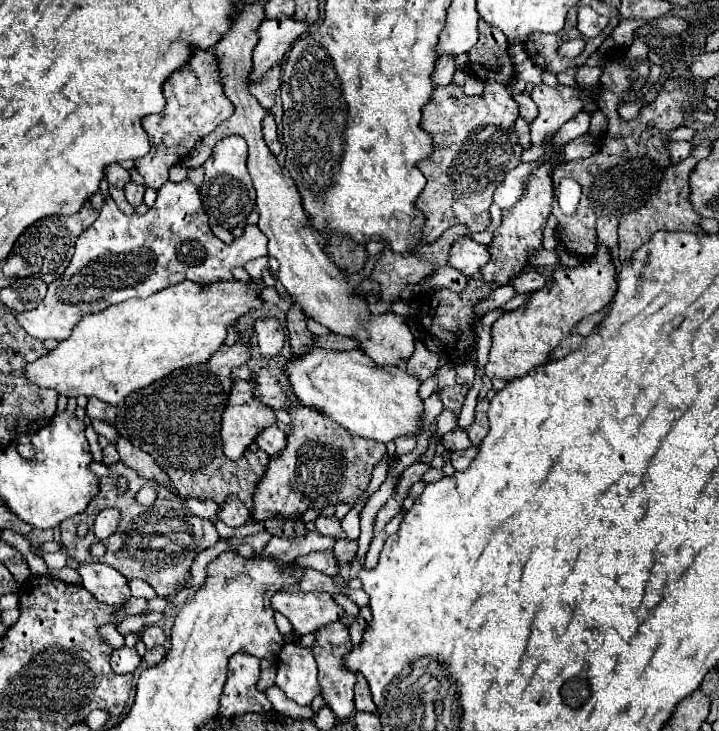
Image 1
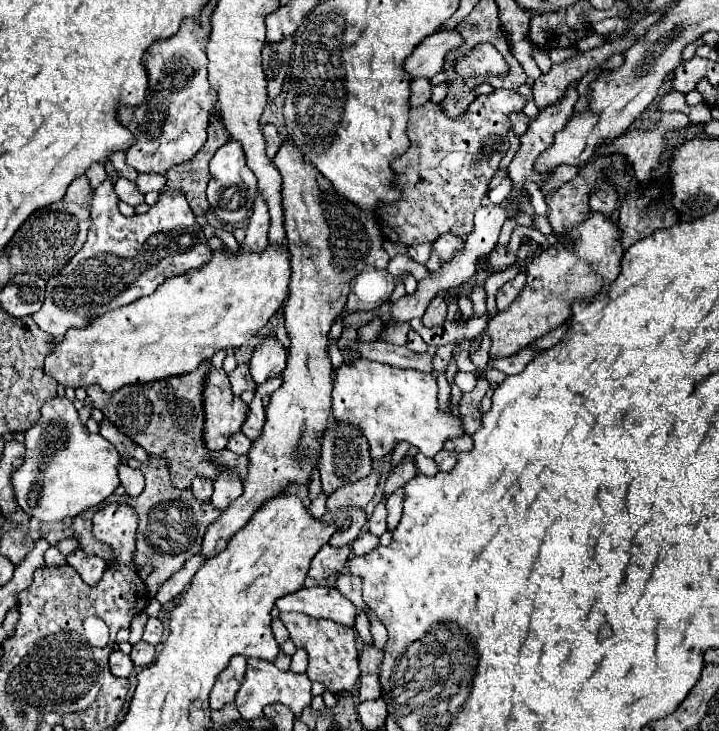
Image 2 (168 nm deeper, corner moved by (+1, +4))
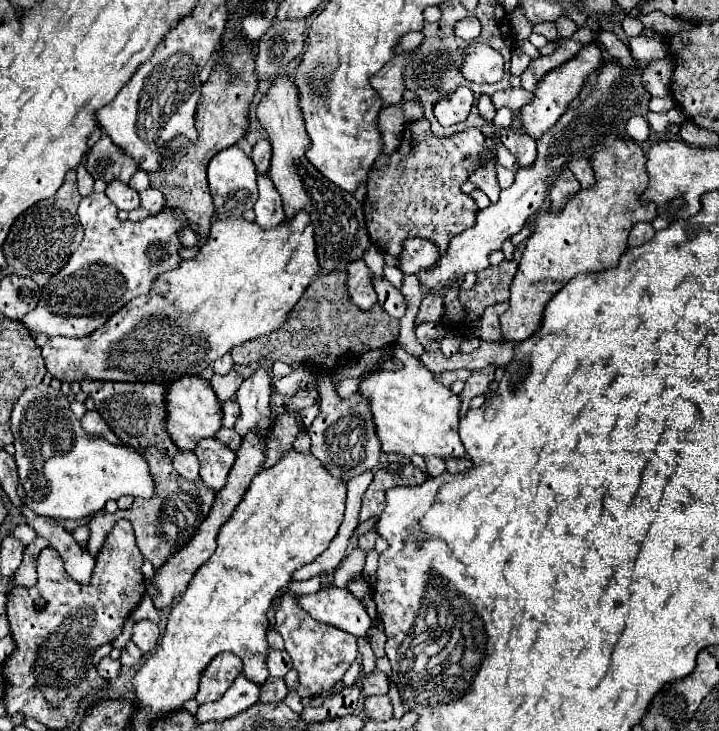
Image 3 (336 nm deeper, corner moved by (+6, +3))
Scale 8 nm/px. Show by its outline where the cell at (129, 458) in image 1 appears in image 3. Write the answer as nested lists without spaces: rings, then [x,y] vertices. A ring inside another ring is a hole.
[[[88,410],[88,412],[82,416],[80,424],[82,424],[84,432],[90,434],[90,436],[104,438],[104,440],[108,440],[108,442],[112,442],[112,444],[118,444],[118,442],[120,442],[120,440],[116,438],[116,434],[108,428],[108,424],[100,418],[100,414],[98,414],[96,410]]]

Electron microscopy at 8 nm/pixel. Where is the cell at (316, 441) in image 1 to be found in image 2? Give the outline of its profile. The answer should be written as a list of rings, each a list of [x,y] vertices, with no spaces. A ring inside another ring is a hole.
[[[283,143],[279,153],[273,157],[281,177],[283,177],[283,209],[285,209],[285,231],[287,231],[287,249],[291,253],[291,283],[289,283],[289,297],[285,299],[285,327],[287,335],[291,341],[289,347],[289,357],[287,357],[287,367],[281,373],[283,383],[281,387],[271,395],[269,405],[265,407],[265,427],[263,433],[257,441],[253,441],[253,447],[249,451],[249,471],[243,481],[243,495],[237,497],[221,515],[215,523],[205,533],[203,539],[203,549],[201,553],[209,559],[225,549],[229,539],[241,531],[241,525],[247,525],[251,515],[267,503],[269,499],[281,495],[287,485],[297,483],[297,485],[309,485],[311,483],[311,471],[317,469],[317,459],[321,459],[321,439],[323,433],[329,427],[339,425],[339,421],[333,417],[331,411],[331,391],[333,391],[333,365],[329,357],[329,329],[331,323],[343,313],[345,303],[347,303],[347,293],[349,293],[349,283],[355,275],[359,275],[365,265],[371,265],[375,269],[385,269],[389,263],[387,253],[383,251],[383,239],[381,231],[377,225],[377,219],[353,203],[345,201],[337,191],[331,187],[323,175],[319,175],[309,163],[301,159],[301,151],[291,143]]]

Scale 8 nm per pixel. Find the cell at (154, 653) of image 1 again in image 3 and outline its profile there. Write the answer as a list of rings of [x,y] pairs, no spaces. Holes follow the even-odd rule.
[[[128,642],[128,644],[122,648],[122,654],[120,654],[122,666],[134,666],[140,658],[142,658],[142,652],[140,652],[140,648],[136,648],[134,642]]]

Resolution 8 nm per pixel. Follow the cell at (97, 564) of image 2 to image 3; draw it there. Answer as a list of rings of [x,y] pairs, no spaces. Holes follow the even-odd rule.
[[[22,506],[22,514],[28,520],[28,524],[36,530],[38,536],[44,536],[50,540],[50,546],[62,556],[66,572],[80,584],[88,584],[92,570],[94,570],[94,558],[88,554],[86,548],[82,548],[70,532],[66,532],[56,520],[48,520],[46,516],[34,514],[30,508]]]

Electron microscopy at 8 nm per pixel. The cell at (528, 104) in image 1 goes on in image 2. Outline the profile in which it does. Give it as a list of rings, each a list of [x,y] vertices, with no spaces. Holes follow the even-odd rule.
[[[515,111],[515,113],[511,113],[509,119],[511,119],[511,125],[513,125],[513,129],[515,129],[517,135],[523,135],[523,133],[527,131],[529,123],[531,123],[531,117],[527,117],[523,111]]]

